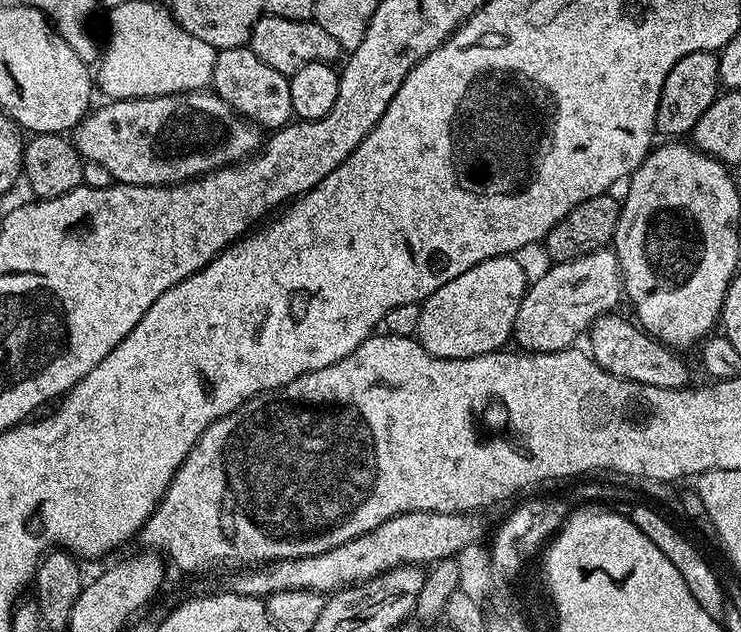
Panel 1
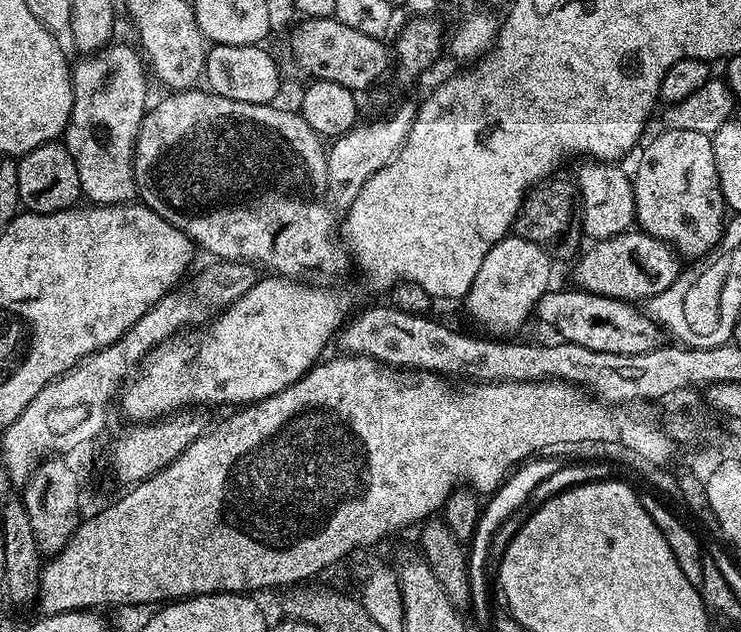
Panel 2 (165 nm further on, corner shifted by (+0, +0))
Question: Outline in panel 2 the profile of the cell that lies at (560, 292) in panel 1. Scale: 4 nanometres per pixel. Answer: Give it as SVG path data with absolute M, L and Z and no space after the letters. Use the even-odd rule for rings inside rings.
M629 230L621 236L612 236L609 240L597 240L591 246L593 248L588 253L585 251L575 261L574 284L577 289L606 298L646 302L662 294L662 290L674 283L682 271L681 257L671 244L664 244L658 238L647 236L639 230Z

